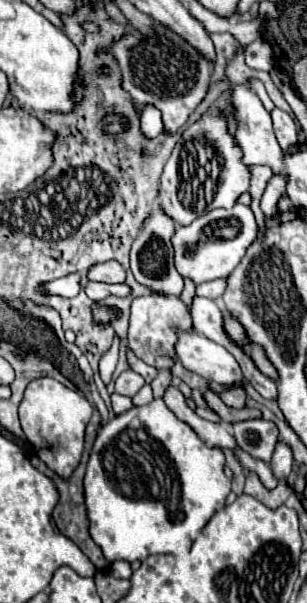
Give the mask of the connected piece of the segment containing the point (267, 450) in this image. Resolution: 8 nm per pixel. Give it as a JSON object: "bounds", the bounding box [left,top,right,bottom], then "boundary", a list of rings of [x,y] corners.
{"bounds":[232,419,278,463],"boundary":[[[248,419],[232,425],[236,443],[256,459],[270,463],[278,443],[278,427],[268,419]]]}

